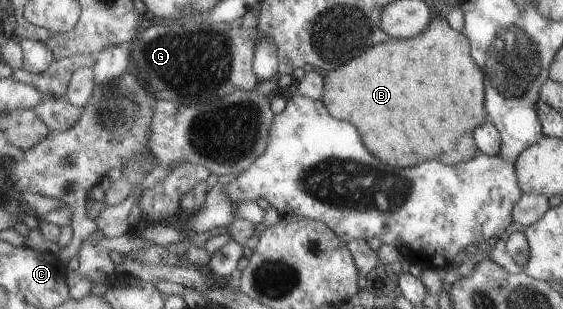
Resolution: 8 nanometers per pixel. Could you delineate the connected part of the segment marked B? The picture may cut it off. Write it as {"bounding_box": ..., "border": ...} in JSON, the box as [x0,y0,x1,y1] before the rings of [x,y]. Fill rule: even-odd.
{"bounding_box":[322,16,486,167],"border":[[[434,16],[430,23],[411,39],[389,39],[389,43],[379,43],[377,47],[369,47],[368,50],[352,58],[349,62],[337,67],[337,70],[326,73],[325,90],[322,103],[328,108],[329,114],[340,121],[353,123],[357,131],[361,131],[361,139],[365,139],[365,147],[381,159],[381,163],[389,163],[391,167],[411,167],[425,159],[437,159],[444,165],[451,166],[472,159],[476,154],[472,134],[486,120],[483,101],[483,77],[481,71],[475,67],[475,63],[469,57],[469,45],[467,39],[457,31],[450,29],[444,19]]]}

